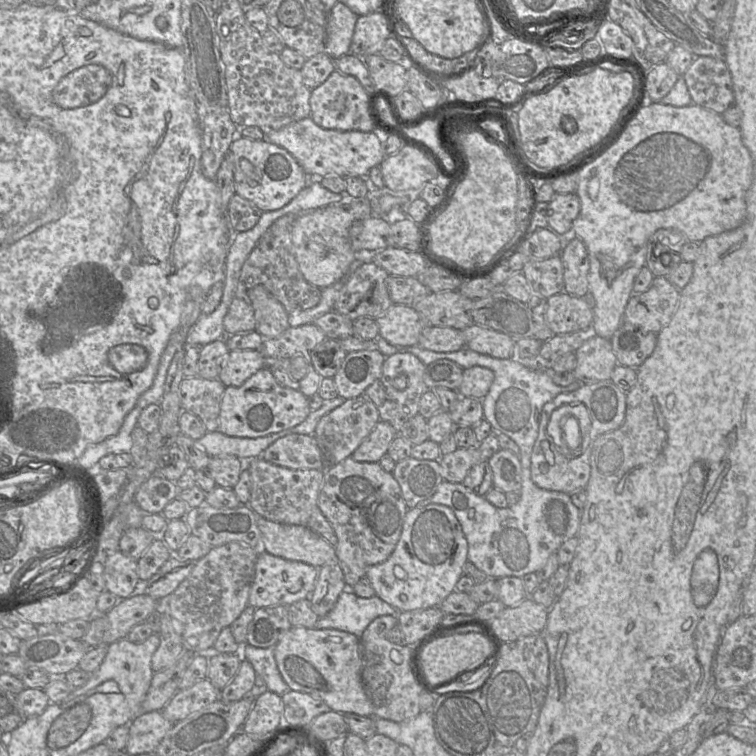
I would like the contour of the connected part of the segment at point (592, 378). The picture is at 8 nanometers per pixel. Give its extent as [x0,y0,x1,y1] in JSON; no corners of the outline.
[572,335,618,384]

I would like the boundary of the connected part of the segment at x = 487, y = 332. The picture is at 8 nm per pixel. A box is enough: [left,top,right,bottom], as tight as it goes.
[462,324,516,359]

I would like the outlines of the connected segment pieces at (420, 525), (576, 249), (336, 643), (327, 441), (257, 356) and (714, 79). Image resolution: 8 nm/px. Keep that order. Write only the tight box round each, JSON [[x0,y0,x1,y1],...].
[[366,504,468,611],[561,235,590,297],[274,626,373,716],[314,395,380,468],[217,349,265,387],[683,56,735,114]]

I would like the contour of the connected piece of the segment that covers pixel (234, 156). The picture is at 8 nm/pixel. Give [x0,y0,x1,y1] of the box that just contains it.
[228,135,305,212]

